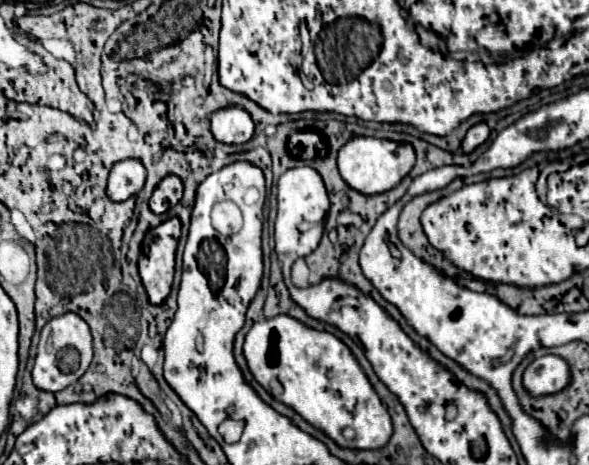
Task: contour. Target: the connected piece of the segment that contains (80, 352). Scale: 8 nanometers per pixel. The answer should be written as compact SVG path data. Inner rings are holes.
M74 313L54 317L44 325L40 335L36 363L32 369L34 385L40 391L50 391L50 393L62 391L68 385L76 383L86 373L90 361L92 361L92 335L86 321Z

